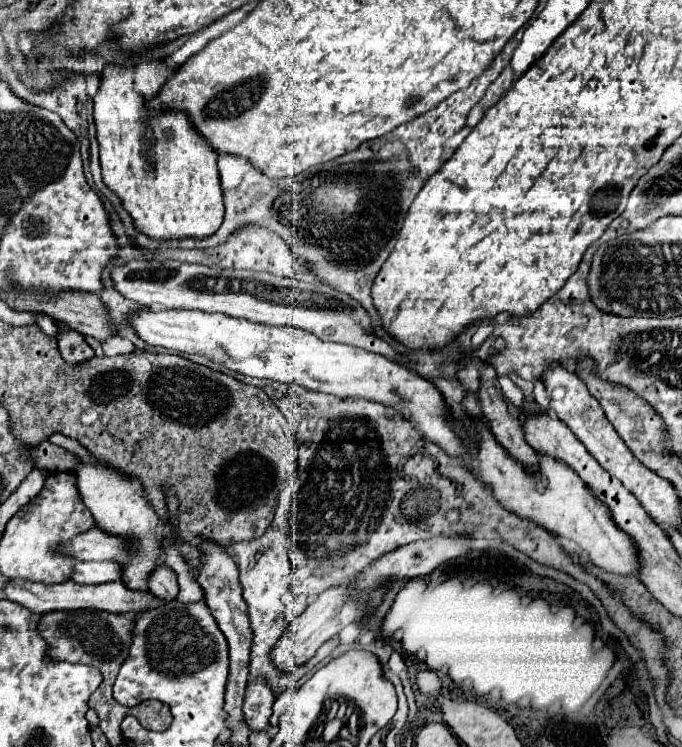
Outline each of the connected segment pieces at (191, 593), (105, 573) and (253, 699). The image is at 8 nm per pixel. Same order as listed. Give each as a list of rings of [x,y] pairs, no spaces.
[[[173,546],[167,548],[169,556],[165,560],[165,564],[169,568],[173,568],[179,576],[179,594],[177,594],[177,600],[179,602],[193,602],[193,600],[203,600],[203,590],[201,586],[197,584],[197,580],[193,578],[193,570],[187,562],[183,562],[183,558],[179,558],[177,550]]]
[[[77,562],[71,580],[79,584],[105,584],[123,578],[123,566],[119,562]]]
[[[263,678],[251,680],[247,684],[245,702],[243,702],[243,714],[245,714],[247,724],[255,730],[267,728],[273,702],[275,702],[275,694],[265,680]]]

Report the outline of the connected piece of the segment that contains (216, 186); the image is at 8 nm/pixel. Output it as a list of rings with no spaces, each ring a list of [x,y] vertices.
[[[165,60],[139,62],[135,66],[107,64],[101,74],[99,90],[93,96],[93,118],[97,126],[103,182],[123,200],[123,206],[133,216],[135,226],[157,240],[183,236],[203,238],[213,234],[223,220],[223,190],[217,170],[217,152],[209,140],[195,130],[187,112],[153,110],[145,106],[159,94],[159,90],[169,78],[175,76],[177,70],[179,66],[169,66]]]

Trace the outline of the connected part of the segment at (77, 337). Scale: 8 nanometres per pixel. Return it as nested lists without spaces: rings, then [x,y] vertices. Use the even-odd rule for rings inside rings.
[[[59,332],[59,352],[61,358],[69,364],[79,364],[79,362],[87,362],[95,356],[93,348],[85,342],[85,336],[79,332]]]

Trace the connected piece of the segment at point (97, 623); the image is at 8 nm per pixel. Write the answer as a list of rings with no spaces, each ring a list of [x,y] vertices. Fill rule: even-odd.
[[[55,610],[45,612],[39,618],[39,634],[47,642],[47,656],[55,662],[71,664],[91,664],[101,670],[103,682],[89,698],[89,708],[99,716],[117,710],[117,702],[111,696],[111,686],[117,678],[119,666],[125,662],[131,646],[133,622],[123,614],[103,612],[103,610]]]

